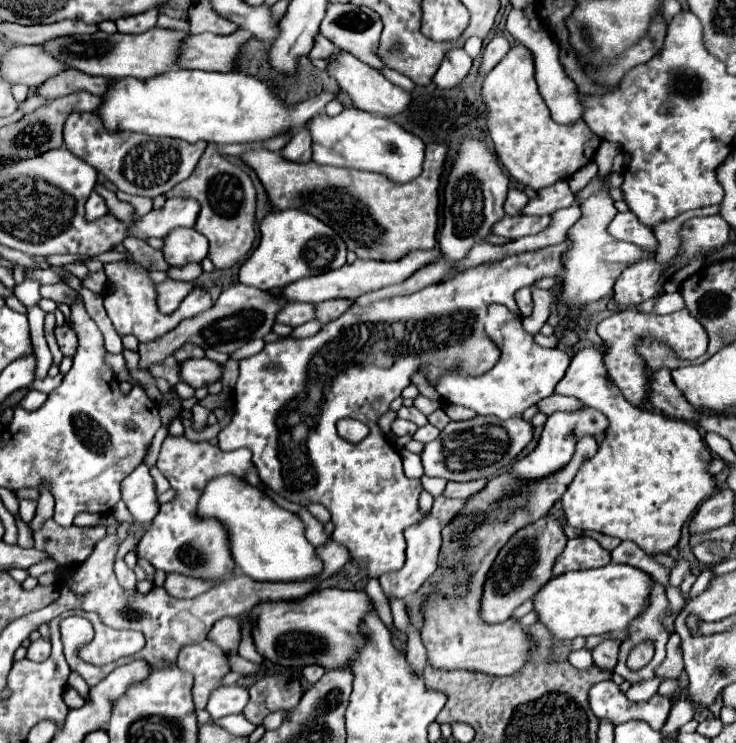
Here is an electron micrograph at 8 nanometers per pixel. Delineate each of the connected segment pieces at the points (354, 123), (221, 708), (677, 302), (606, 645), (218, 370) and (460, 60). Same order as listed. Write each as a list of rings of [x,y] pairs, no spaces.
[[[344,108],[338,116],[318,114],[306,128],[312,136],[312,160],[316,164],[380,172],[394,182],[410,182],[422,170],[424,142],[390,118],[380,118],[358,108]]]
[[[234,684],[234,686],[216,688],[212,692],[212,698],[208,700],[206,710],[216,720],[228,714],[242,714],[246,704],[248,704],[248,690],[244,686]]]
[[[680,292],[676,294],[662,294],[658,300],[656,300],[656,306],[654,306],[654,314],[670,314],[670,312],[676,312],[676,310],[682,310],[684,308],[684,302],[682,302],[682,296]]]
[[[604,640],[602,644],[598,644],[598,646],[592,650],[594,662],[596,662],[600,668],[604,668],[604,670],[614,670],[616,658],[618,658],[618,646],[620,646],[618,640]]]
[[[190,358],[180,362],[180,380],[190,384],[192,388],[208,386],[218,378],[222,378],[222,366],[218,366],[208,358],[200,358],[200,360]]]
[[[450,50],[434,76],[434,84],[438,86],[438,90],[450,90],[452,86],[460,86],[460,82],[468,76],[470,66],[472,58],[464,50]]]

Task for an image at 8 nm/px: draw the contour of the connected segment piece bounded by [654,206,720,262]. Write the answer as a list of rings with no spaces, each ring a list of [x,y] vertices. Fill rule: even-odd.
[[[710,206],[710,208],[702,208],[702,210],[694,210],[694,212],[684,212],[680,216],[676,216],[672,222],[660,222],[660,226],[654,226],[654,236],[658,238],[658,252],[656,258],[658,262],[668,262],[676,250],[678,250],[678,230],[680,226],[692,218],[692,216],[708,216],[708,214],[718,214],[720,206]]]

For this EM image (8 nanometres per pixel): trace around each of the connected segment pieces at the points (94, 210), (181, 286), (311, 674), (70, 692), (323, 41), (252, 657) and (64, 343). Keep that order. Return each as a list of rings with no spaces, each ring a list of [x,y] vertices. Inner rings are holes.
[[[92,192],[88,198],[88,206],[86,206],[86,218],[96,220],[96,218],[102,218],[104,214],[108,214],[108,206],[106,206],[104,198],[100,194]]]
[[[164,280],[156,284],[156,304],[162,314],[170,314],[178,308],[182,298],[194,288],[194,282],[176,282]]]
[[[312,664],[312,666],[302,668],[302,678],[304,678],[304,680],[308,680],[310,684],[318,682],[318,680],[322,678],[322,674],[324,674],[324,668],[322,668],[322,666],[318,666],[318,664]]]
[[[66,686],[64,690],[63,700],[71,709],[79,708],[78,704],[81,707],[85,703],[84,699],[78,694],[78,692],[70,686]]]
[[[318,34],[316,36],[316,44],[314,44],[312,52],[310,52],[310,58],[330,58],[336,50],[338,48],[328,38],[324,38],[322,34]]]
[[[242,632],[242,642],[240,642],[240,648],[238,648],[238,654],[250,662],[256,662],[260,664],[262,662],[262,656],[256,652],[254,644],[252,644],[252,638],[248,632]]]
[[[68,324],[56,326],[56,340],[58,340],[58,346],[60,346],[64,356],[74,356],[76,354],[78,338],[76,338],[76,332]]]

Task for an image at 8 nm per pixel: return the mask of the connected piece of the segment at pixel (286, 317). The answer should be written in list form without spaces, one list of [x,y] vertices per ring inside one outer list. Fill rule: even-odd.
[[[288,304],[280,314],[276,314],[276,324],[288,324],[292,328],[308,322],[314,318],[314,304]]]

